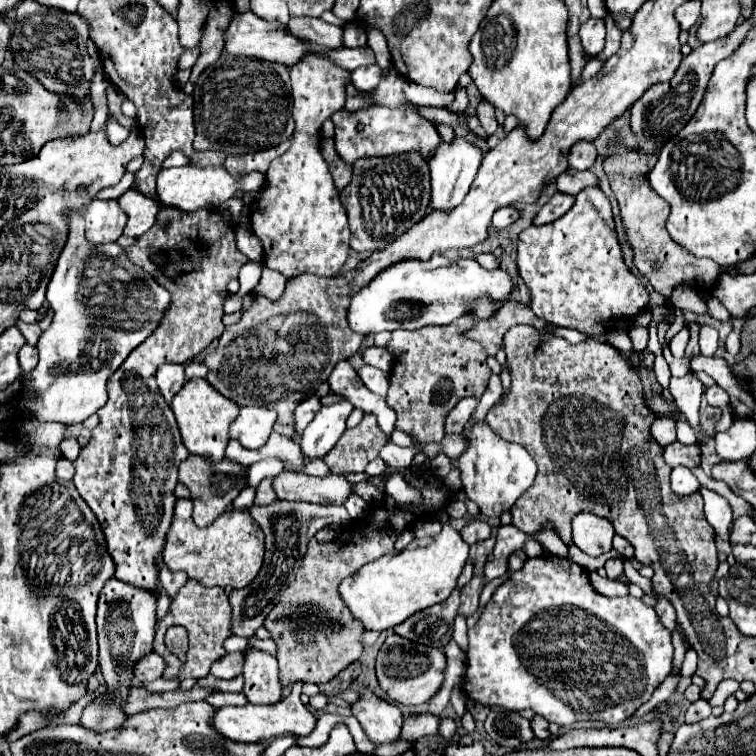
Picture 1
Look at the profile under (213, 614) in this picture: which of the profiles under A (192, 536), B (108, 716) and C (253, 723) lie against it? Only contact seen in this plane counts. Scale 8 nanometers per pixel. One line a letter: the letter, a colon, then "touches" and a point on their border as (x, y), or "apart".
A: touches (206, 586)
B: touches (153, 637)
C: apart

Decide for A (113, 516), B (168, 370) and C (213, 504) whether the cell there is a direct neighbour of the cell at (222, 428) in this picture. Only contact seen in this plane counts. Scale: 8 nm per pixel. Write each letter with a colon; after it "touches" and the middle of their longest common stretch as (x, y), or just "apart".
A: touches (178, 429)
B: touches (177, 392)
C: touches (206, 458)

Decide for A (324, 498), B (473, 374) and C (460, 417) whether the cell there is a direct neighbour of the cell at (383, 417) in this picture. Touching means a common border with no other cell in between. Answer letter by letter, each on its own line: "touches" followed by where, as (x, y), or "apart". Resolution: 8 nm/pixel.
A: apart
B: touches (394, 412)
C: apart

